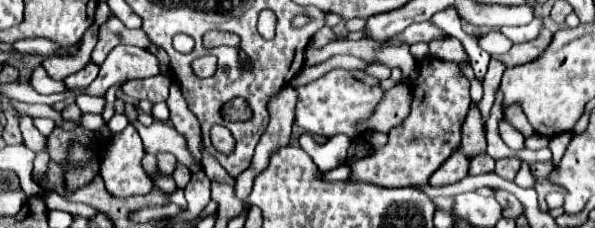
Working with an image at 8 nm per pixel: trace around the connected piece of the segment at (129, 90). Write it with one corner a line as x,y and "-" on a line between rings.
158,73
158,77
130,80
130,83
124,84
122,89
126,95
134,99
166,101
166,97
169,96
170,77
166,77
164,73

